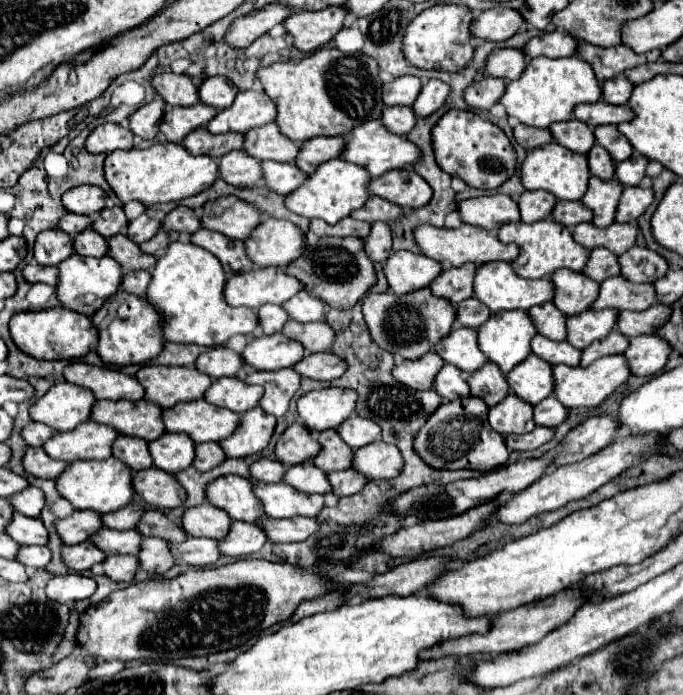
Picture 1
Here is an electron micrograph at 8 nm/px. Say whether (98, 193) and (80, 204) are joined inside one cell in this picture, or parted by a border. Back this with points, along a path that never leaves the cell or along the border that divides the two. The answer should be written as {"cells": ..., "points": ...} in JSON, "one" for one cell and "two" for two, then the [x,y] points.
{"cells":"one","points":[[94,197],[83,204]]}

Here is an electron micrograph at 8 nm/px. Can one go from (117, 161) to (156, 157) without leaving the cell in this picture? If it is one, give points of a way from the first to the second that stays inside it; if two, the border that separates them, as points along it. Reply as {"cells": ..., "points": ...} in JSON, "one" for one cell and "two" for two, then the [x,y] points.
{"cells":"one","points":[[147,162]]}

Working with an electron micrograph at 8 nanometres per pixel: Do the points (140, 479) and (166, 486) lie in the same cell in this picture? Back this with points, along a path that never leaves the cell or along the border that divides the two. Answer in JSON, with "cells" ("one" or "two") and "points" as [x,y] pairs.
{"cells":"one","points":[[165,489]]}

